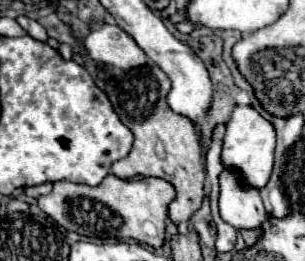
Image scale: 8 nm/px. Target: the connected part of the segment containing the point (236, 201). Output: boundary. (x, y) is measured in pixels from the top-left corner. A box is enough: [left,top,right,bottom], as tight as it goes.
[220,169,268,231]

